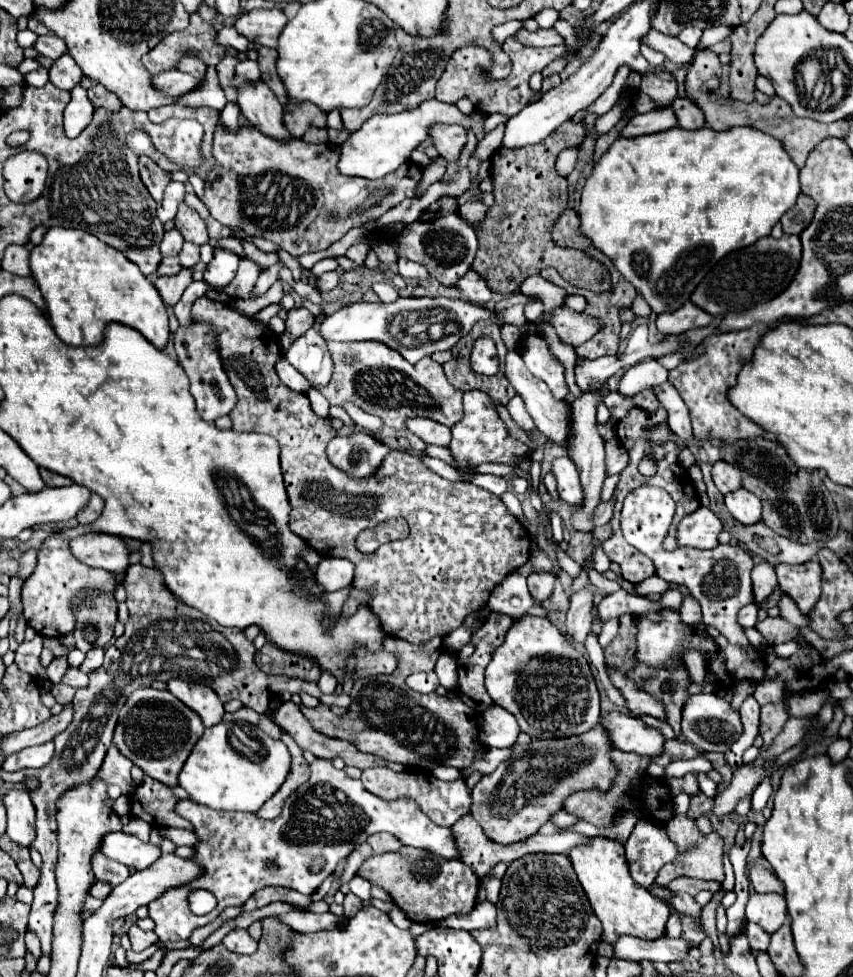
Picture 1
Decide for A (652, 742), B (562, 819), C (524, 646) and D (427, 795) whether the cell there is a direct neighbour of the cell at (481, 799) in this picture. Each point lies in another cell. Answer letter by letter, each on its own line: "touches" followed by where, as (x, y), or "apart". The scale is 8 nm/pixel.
A: touches (606, 734)
B: touches (554, 813)
C: touches (565, 736)
D: touches (471, 800)

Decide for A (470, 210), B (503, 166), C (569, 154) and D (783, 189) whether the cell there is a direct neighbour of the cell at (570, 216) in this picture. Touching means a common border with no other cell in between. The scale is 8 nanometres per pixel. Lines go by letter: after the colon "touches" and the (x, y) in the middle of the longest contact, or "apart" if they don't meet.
A: apart
B: touches (557, 244)
C: apart
D: touches (586, 235)

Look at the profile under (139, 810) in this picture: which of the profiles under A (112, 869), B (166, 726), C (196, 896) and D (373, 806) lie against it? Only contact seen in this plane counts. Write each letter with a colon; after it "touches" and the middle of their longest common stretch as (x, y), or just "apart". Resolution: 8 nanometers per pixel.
A: apart
B: touches (156, 779)
C: apart
D: touches (183, 816)

